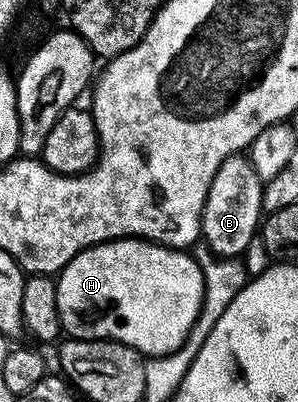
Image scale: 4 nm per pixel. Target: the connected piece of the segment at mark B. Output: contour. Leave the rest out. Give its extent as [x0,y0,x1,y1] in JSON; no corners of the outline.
[202,154,264,259]

